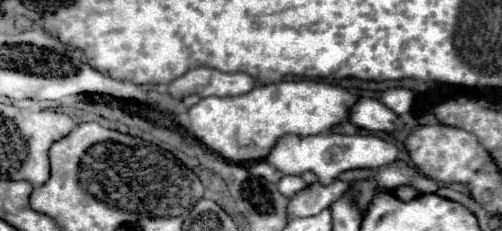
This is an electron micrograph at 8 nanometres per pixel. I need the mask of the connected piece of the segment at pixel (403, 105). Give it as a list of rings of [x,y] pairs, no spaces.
[[[391,87],[379,93],[379,101],[391,111],[395,111],[397,115],[409,113],[415,105],[415,99],[417,99],[417,93],[411,89],[403,89],[403,87]]]

